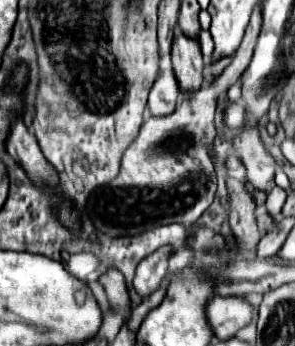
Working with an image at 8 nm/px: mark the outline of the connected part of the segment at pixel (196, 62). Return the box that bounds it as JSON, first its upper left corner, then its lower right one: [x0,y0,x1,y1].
[173,31,205,93]

